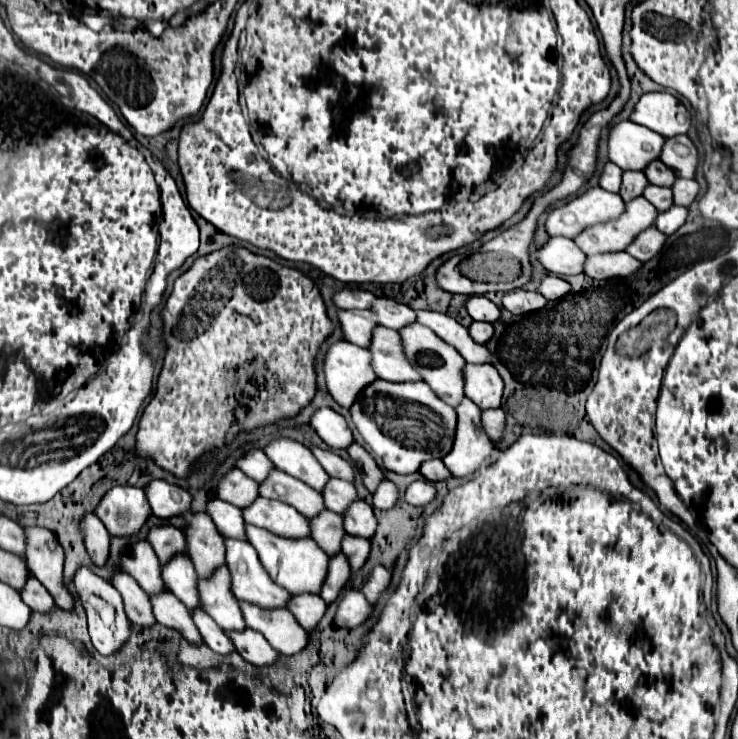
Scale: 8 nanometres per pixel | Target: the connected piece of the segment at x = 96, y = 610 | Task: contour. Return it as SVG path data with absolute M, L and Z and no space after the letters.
M90 569L76 571L74 585L76 585L80 601L82 601L84 609L86 609L88 631L90 631L90 639L92 639L92 645L96 647L96 651L100 655L112 655L112 653L120 651L126 645L126 641L128 641L128 637L132 633L132 621L128 619L128 615L124 611L122 595L108 581L94 575Z

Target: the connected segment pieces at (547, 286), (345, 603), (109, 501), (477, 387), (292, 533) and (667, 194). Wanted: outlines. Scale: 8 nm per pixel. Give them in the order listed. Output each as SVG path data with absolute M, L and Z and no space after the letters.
M548 275L548 277L544 277L544 281L540 283L540 293L542 293L546 299L550 299L550 301L558 301L558 299L566 297L570 291L572 291L570 283L564 281L564 279L560 279L560 277L556 277L556 275Z
M348 591L338 605L336 625L338 627L358 627L372 617L372 605L366 601L362 591Z
M114 487L104 495L96 515L102 519L110 535L130 537L136 535L150 519L152 507L144 489L138 487Z
M466 365L466 397L480 409L496 409L502 403L504 381L492 365Z
M258 497L244 511L244 521L256 527L262 527L274 535L282 535L286 539L304 539L310 537L310 521L300 515L294 507L286 503L276 503L272 499Z
M650 185L646 187L644 191L644 197L658 209L658 211L668 211L672 205L674 205L674 199L672 199L672 191L670 189L662 189L662 187L656 187L656 185Z

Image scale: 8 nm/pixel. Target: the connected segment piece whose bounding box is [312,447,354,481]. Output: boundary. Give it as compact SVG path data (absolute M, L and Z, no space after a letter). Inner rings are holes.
M312 447L312 453L316 455L316 459L320 461L320 465L324 467L324 471L330 477L338 477L338 479L344 479L344 481L354 481L354 467L352 467L350 461L342 459L334 451L322 451L318 447Z

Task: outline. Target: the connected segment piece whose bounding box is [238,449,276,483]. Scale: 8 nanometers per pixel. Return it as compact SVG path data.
M252 449L250 453L246 453L240 461L238 461L238 469L242 469L248 477L256 479L258 483L262 483L270 471L274 471L276 467L272 465L272 461L264 455L264 451L258 451L258 449Z

